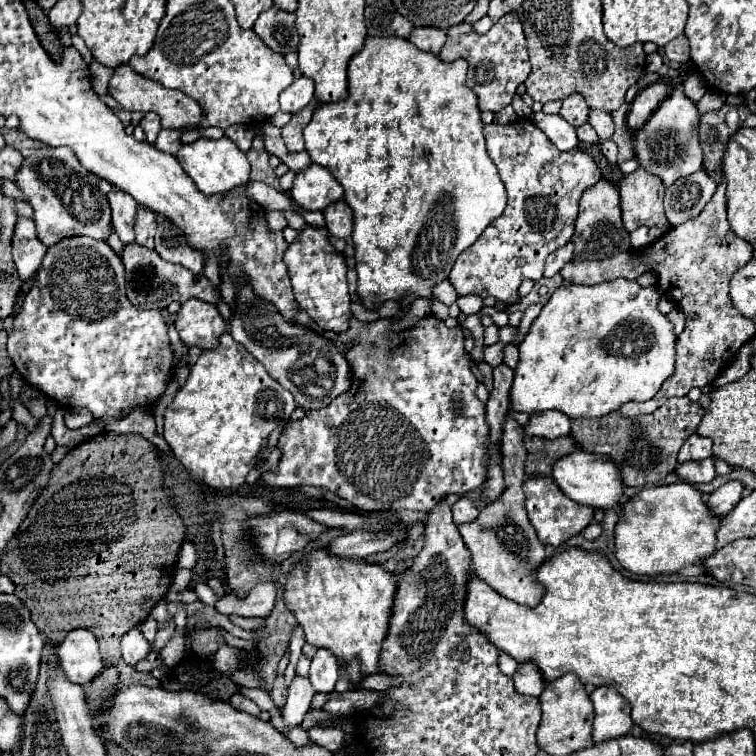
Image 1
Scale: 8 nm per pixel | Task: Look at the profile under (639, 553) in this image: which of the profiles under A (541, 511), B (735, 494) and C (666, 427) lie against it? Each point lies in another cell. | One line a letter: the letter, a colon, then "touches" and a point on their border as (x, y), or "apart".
A: apart
B: touches (711, 510)
C: touches (649, 485)

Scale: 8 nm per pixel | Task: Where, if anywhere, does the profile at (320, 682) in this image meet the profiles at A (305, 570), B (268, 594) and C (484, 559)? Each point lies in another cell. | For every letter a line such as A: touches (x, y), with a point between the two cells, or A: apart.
A: touches (330, 652)
B: apart
C: apart

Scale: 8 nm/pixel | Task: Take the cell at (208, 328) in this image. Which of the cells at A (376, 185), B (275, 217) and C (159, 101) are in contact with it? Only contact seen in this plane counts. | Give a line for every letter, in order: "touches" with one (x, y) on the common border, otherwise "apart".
A: apart
B: apart
C: apart

